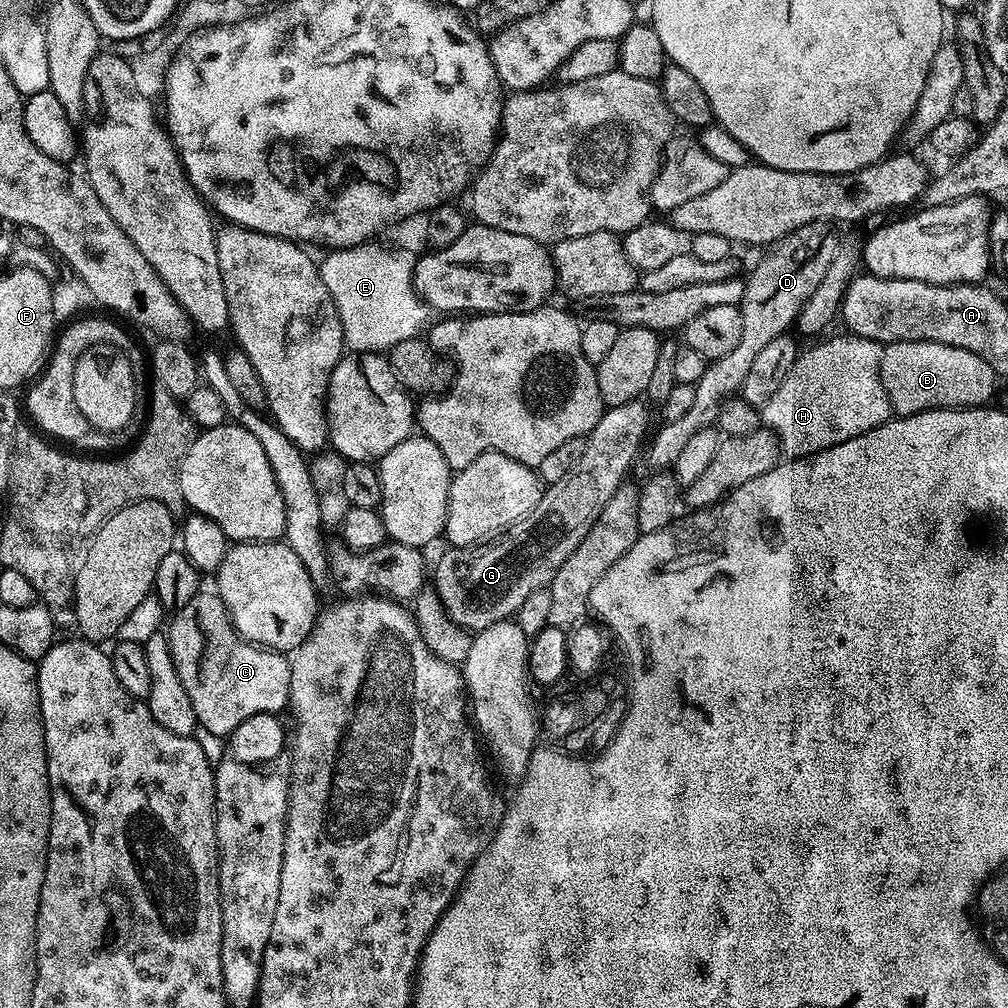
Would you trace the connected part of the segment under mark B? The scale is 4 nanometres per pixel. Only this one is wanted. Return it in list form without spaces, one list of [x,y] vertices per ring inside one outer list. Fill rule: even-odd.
[[[899,340],[883,345],[883,350],[880,359],[880,381],[896,416],[913,416],[935,408],[978,408],[987,405],[991,401],[988,399],[996,392],[996,371],[982,358],[978,358],[978,354],[970,354],[970,350],[929,340]]]

